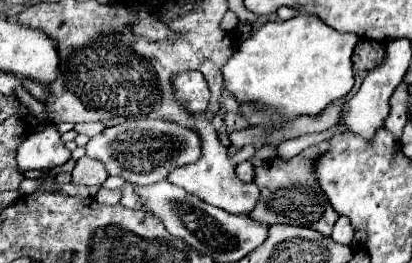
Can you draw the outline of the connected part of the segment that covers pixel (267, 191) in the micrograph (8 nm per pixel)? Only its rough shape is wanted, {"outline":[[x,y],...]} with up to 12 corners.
{"outline":[[329,143],[257,161],[255,221],[329,237],[339,215],[311,171]]}

